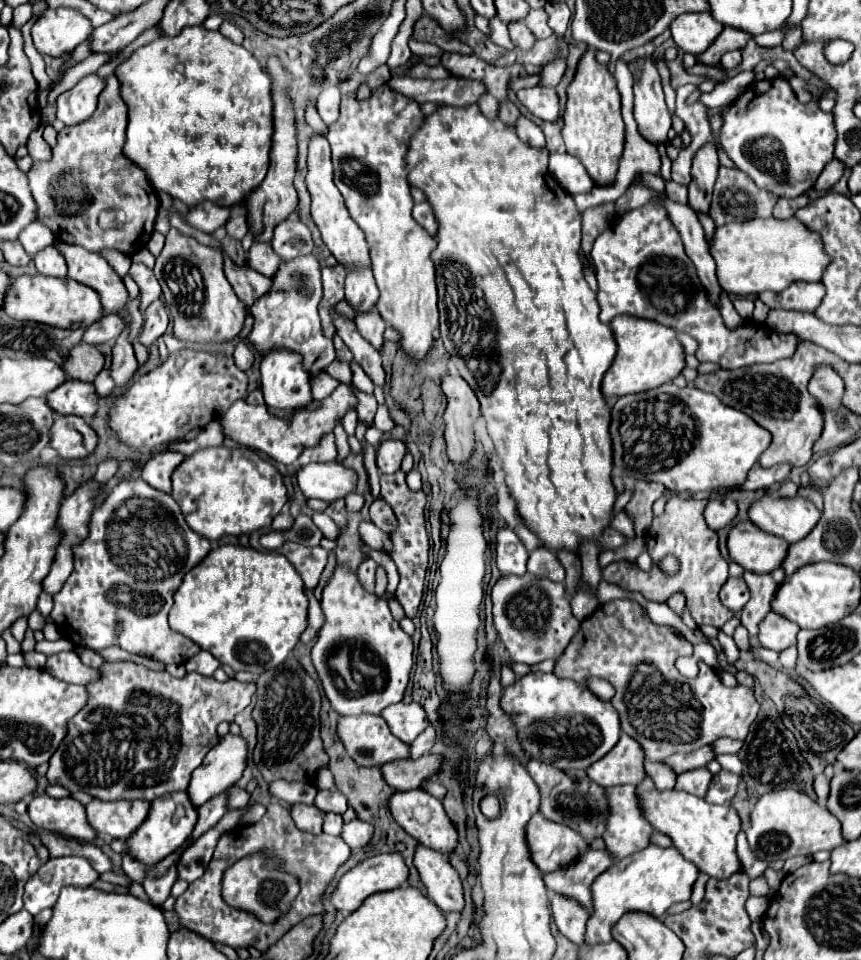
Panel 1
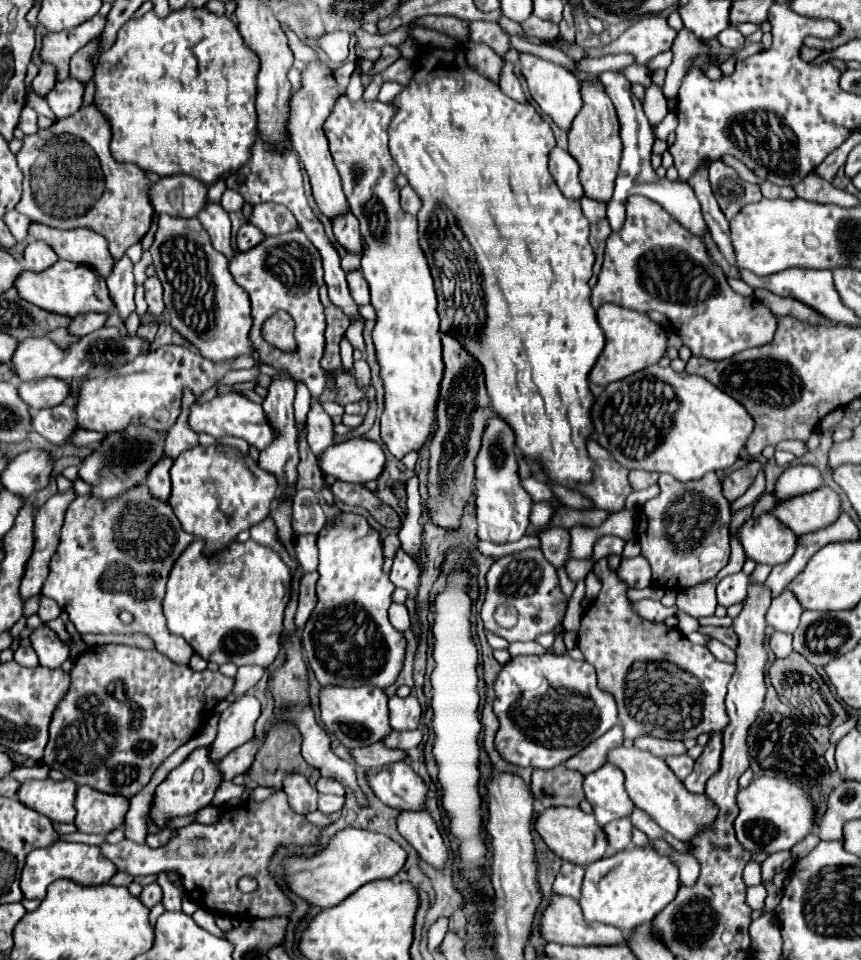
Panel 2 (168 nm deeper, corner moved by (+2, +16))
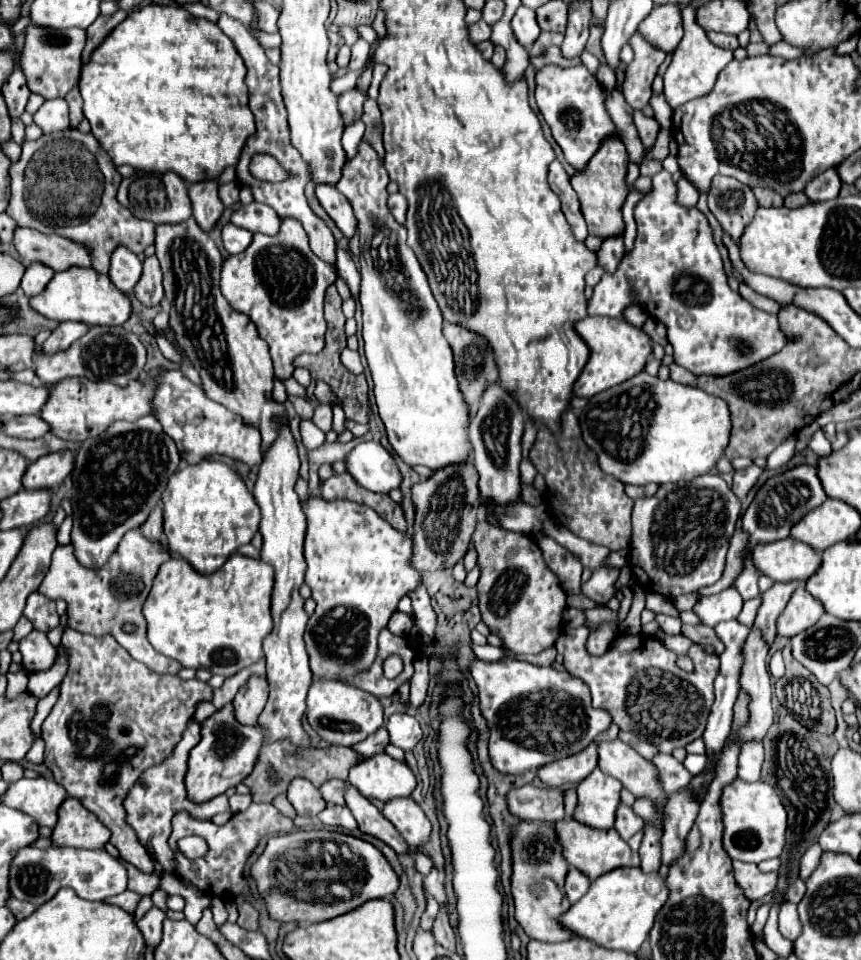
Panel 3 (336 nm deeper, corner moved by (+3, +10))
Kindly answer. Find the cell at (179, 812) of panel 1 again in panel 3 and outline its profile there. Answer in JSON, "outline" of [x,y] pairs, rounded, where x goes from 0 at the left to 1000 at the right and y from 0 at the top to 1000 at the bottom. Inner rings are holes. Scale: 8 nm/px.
{"outline":[[[269,733],[253,740],[249,746],[235,752],[235,771],[221,781],[218,790],[218,804],[216,804],[216,825],[225,838],[237,838],[244,831],[260,827],[265,821],[279,817],[293,802],[302,777],[304,765],[300,765],[300,756],[281,756],[272,750]]]}

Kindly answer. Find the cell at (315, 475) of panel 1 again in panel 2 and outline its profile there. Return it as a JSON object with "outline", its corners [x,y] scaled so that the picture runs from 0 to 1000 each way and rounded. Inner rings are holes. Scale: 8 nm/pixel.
{"outline":[[[408,456],[380,467],[370,477],[370,485],[391,500],[424,504],[445,494],[447,471],[433,458]]]}

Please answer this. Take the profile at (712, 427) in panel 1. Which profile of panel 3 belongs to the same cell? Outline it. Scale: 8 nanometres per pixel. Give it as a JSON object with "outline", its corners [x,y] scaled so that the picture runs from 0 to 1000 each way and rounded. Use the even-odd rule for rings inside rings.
{"outline":[[[743,388],[736,394],[706,404],[685,415],[683,423],[674,431],[674,446],[678,458],[685,460],[688,469],[695,473],[695,481],[702,492],[711,494],[725,504],[750,506],[753,502],[774,504],[790,500],[806,500],[815,494],[829,492],[834,479],[841,475],[841,469],[848,460],[848,427],[843,419],[834,413],[825,413],[822,408],[790,400],[783,396],[767,396],[764,392],[755,392],[753,388]]]}

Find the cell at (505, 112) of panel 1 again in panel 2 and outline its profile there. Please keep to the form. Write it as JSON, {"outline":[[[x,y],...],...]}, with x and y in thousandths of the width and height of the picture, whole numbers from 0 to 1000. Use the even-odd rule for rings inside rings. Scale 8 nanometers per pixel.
{"outline":[[[545,44],[542,65],[545,65],[549,71],[554,71],[556,75],[561,75],[563,79],[570,79],[573,85],[580,83],[580,75],[582,75],[584,63],[582,63],[582,58],[577,58],[566,46]]]}

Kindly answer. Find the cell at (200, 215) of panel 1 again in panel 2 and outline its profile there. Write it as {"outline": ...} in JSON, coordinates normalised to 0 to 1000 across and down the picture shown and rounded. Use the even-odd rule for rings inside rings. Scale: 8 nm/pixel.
{"outline":[[[189,183],[173,196],[182,223],[226,227],[240,210],[240,194],[222,183]]]}

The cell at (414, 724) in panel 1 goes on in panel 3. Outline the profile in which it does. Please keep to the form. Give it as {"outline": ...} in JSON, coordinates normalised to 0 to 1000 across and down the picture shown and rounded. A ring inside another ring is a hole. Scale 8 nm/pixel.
{"outline":[[[469,742],[455,744],[448,758],[453,763],[453,773],[458,777],[467,779],[469,783],[479,781],[485,775],[485,771],[490,769],[490,760],[488,760],[485,750],[476,744],[469,744]]]}

